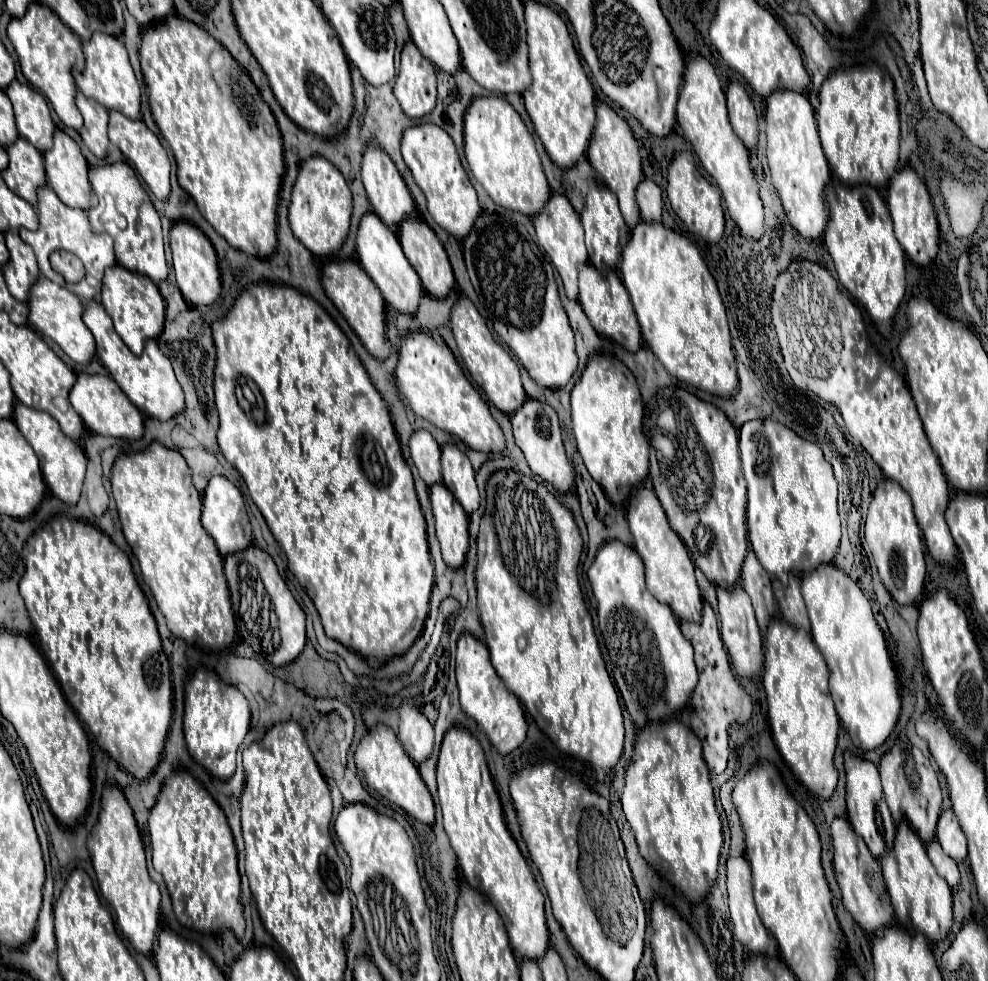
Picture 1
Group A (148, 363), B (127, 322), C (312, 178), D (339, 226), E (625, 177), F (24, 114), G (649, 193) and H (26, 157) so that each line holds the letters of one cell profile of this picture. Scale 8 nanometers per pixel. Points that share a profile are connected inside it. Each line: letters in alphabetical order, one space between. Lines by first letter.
A
B
C D
E
F
G
H

